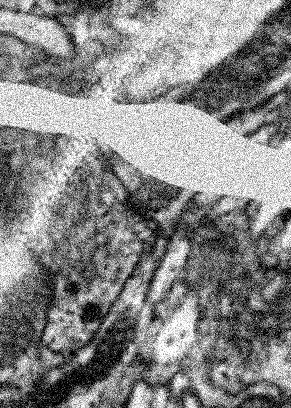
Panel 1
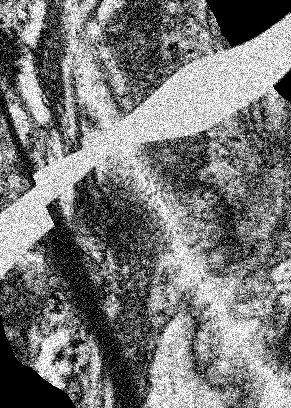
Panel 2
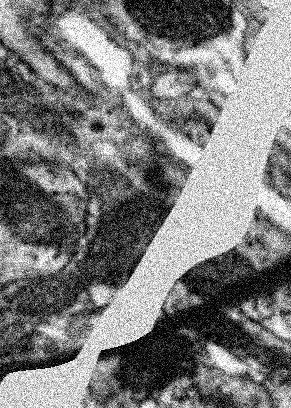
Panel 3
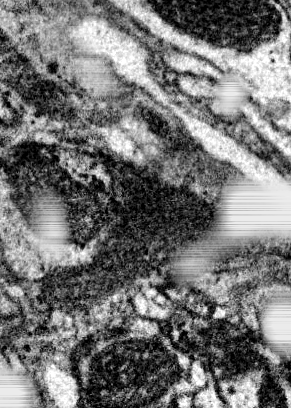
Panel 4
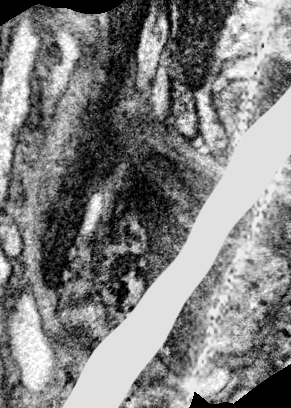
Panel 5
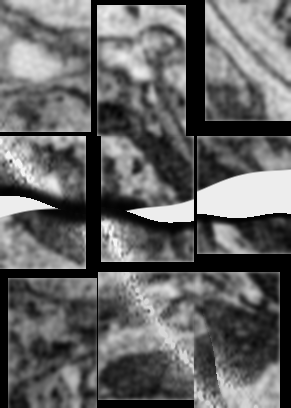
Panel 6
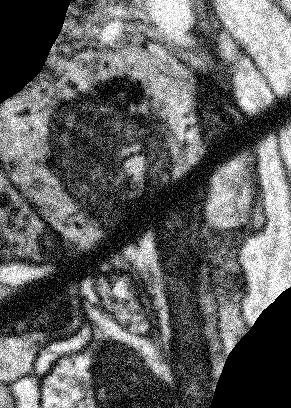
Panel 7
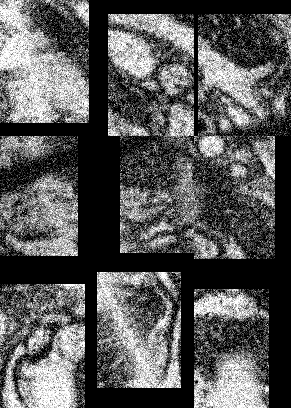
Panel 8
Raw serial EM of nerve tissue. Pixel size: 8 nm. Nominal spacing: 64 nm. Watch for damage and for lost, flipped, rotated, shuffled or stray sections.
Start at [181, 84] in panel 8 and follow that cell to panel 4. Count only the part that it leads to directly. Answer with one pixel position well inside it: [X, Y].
[196, 88]

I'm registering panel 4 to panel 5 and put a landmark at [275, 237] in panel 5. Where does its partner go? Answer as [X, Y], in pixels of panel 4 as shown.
[55, 283]

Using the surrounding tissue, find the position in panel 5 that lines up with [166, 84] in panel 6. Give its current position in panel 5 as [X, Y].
[34, 219]

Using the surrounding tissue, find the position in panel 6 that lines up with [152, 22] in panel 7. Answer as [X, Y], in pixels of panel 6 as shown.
[6, 79]

